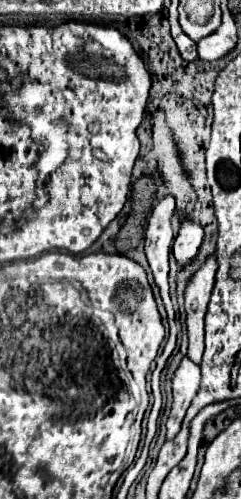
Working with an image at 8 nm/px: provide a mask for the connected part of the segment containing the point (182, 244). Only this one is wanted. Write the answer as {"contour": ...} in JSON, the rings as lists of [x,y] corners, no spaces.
{"contour":[[[182,218],[180,220],[180,230],[178,230],[178,236],[174,240],[174,256],[180,264],[186,264],[190,262],[196,254],[198,254],[198,248],[202,244],[202,238],[204,238],[204,230],[198,222],[190,220],[190,218]]]}

